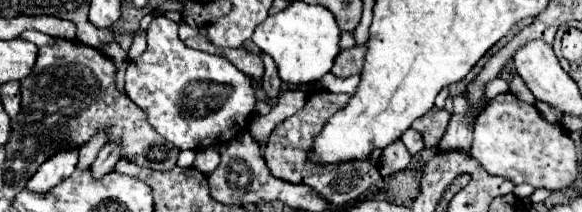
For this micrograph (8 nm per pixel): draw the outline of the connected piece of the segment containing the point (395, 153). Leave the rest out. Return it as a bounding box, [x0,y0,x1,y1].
[378,140,412,178]

